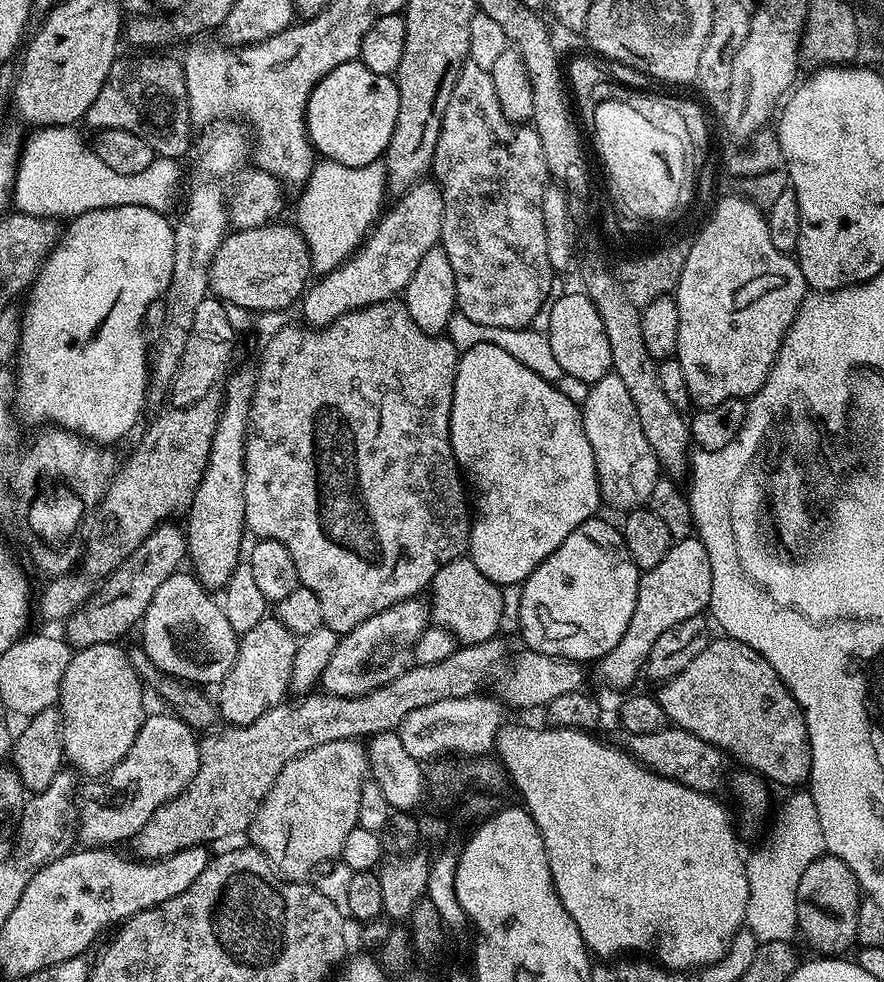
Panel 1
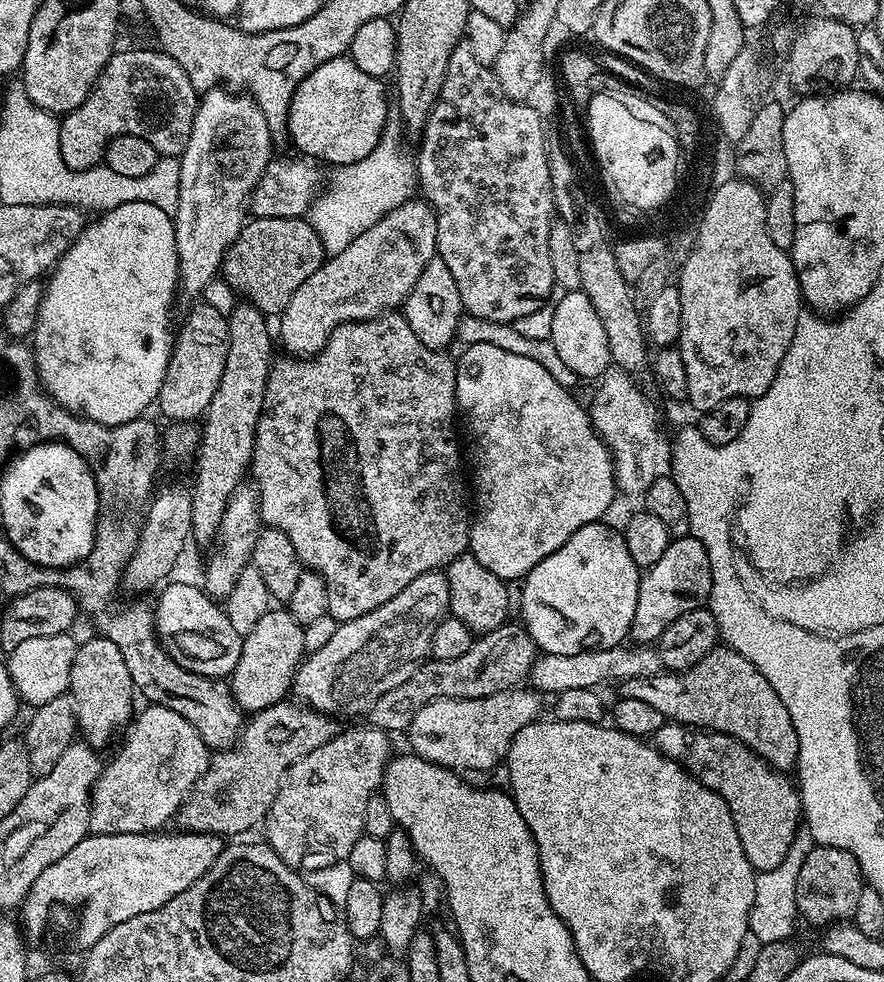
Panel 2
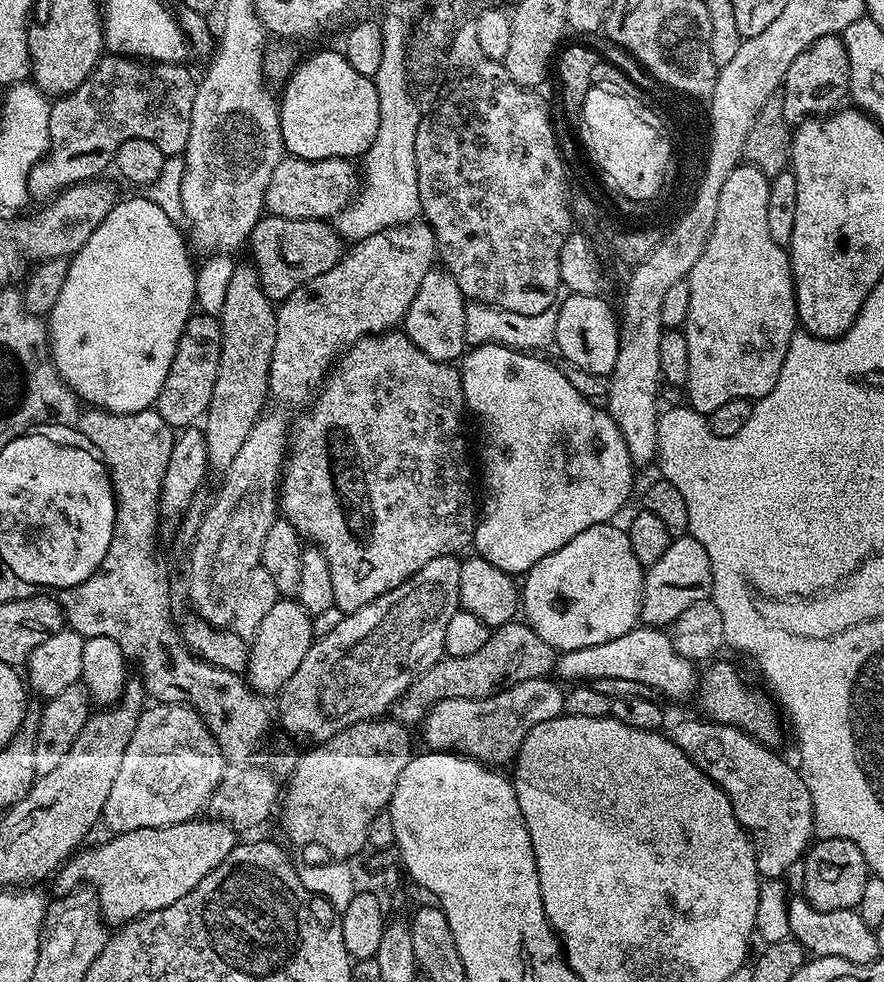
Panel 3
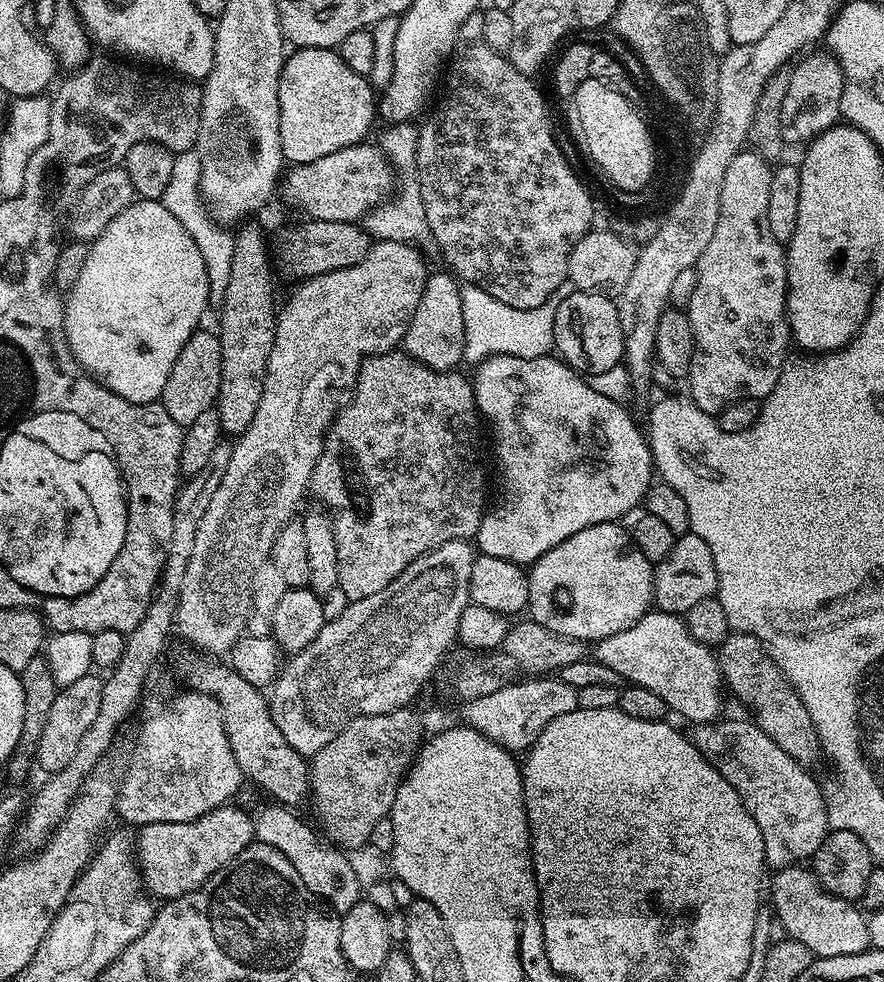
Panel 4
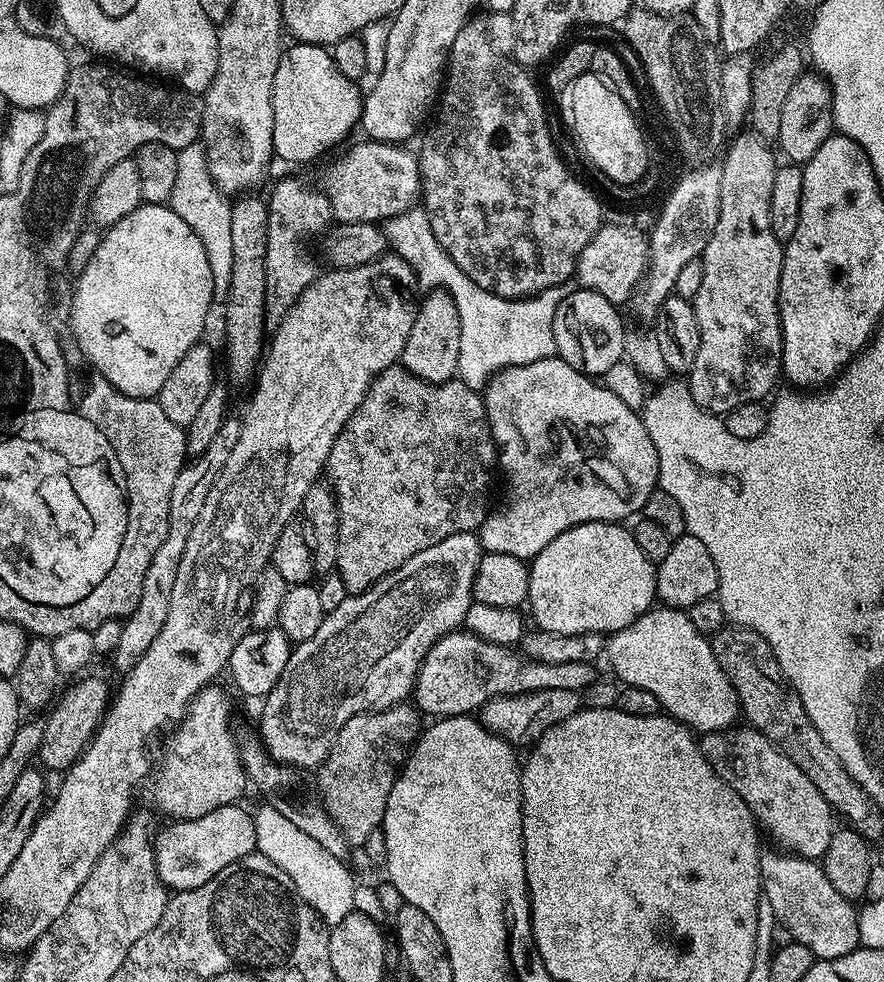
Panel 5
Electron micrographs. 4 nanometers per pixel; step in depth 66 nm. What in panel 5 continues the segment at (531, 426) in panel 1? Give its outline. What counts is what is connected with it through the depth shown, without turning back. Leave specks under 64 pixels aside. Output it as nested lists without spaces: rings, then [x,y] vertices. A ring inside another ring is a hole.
[[[553,355],[528,365],[505,368],[488,381],[482,395],[496,443],[498,468],[504,471],[508,483],[504,501],[489,511],[478,529],[484,552],[510,554],[528,562],[546,550],[558,534],[574,526],[595,520],[624,522],[627,516],[643,513],[650,494],[658,488],[658,450],[654,450],[654,442],[646,434],[643,415],[626,406],[600,382]]]

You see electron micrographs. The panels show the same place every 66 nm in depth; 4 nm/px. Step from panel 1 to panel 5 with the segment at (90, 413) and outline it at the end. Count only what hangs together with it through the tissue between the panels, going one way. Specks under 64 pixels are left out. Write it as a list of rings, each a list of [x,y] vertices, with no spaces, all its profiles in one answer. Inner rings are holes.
[[[141,203],[140,207],[126,214],[126,218],[122,218],[103,233],[98,250],[94,250],[90,262],[84,271],[79,273],[72,295],[72,333],[76,338],[76,345],[84,351],[89,364],[97,372],[101,372],[122,394],[134,398],[156,398],[159,397],[166,378],[170,378],[170,370],[178,366],[180,359],[194,345],[201,343],[203,336],[200,335],[208,324],[208,311],[211,310],[212,303],[214,303],[214,274],[210,270],[210,258],[207,257],[202,238],[198,238],[198,234],[182,218],[178,218],[178,214],[174,214],[174,210],[168,204]]]

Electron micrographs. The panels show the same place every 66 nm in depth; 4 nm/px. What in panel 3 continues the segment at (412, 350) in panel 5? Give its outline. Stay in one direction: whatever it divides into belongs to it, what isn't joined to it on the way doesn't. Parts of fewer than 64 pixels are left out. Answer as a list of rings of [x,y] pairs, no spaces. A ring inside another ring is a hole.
[[[434,266],[422,278],[418,286],[418,294],[414,294],[414,302],[410,302],[410,310],[406,310],[402,321],[404,335],[422,350],[422,354],[430,354],[430,358],[445,362],[456,362],[466,351],[466,301],[458,282],[447,270]]]

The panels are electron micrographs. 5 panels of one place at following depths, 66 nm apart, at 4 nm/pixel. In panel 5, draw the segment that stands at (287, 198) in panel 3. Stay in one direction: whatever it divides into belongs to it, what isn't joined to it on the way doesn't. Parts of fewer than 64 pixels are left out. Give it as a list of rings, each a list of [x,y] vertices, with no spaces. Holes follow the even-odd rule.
[[[361,139],[361,144],[356,144],[341,160],[336,160],[324,172],[324,184],[322,183],[322,191],[328,197],[332,206],[333,217],[342,224],[374,224],[394,218],[398,214],[402,214],[406,210],[417,207],[418,201],[422,196],[422,185],[420,182],[420,162],[415,151],[407,152],[407,147],[398,144],[383,144],[381,140]]]

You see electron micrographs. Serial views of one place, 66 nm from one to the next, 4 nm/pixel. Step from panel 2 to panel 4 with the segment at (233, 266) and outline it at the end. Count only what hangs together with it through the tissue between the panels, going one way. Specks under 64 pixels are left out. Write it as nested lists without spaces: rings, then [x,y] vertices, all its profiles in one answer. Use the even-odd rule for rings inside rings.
[[[311,218],[303,222],[305,224],[286,229],[274,240],[274,264],[279,275],[281,272],[284,276],[293,276],[296,282],[303,282],[346,266],[354,266],[368,253],[370,237],[359,223],[326,222]]]

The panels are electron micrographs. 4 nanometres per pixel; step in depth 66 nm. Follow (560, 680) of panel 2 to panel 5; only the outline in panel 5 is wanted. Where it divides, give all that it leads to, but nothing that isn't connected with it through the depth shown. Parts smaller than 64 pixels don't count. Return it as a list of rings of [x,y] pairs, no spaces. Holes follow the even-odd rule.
[[[649,608],[630,626],[607,637],[606,660],[612,663],[617,681],[624,680],[620,682],[629,688],[650,690],[667,715],[697,733],[723,732],[741,719],[740,699],[714,654],[712,641],[690,622],[687,611]]]

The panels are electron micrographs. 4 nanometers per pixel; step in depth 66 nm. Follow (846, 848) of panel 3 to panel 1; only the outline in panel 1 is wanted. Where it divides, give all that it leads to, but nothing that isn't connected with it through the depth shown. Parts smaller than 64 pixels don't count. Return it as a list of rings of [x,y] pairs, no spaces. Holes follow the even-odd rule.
[[[823,855],[810,862],[802,873],[802,879],[798,882],[798,898],[796,899],[796,927],[799,935],[808,939],[812,948],[817,948],[817,953],[832,958],[837,954],[844,954],[848,947],[856,944],[856,931],[858,930],[858,910],[862,899],[862,889],[856,881],[856,875],[837,856]]]

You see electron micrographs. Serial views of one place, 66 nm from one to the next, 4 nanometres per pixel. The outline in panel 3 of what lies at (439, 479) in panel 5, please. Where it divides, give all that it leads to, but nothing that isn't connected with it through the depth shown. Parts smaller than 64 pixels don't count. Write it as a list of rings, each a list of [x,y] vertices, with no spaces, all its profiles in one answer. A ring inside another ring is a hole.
[[[400,330],[382,332],[379,336],[363,336],[357,344],[349,344],[344,349],[323,381],[314,403],[304,414],[297,424],[295,421],[290,432],[290,451],[280,482],[278,508],[283,519],[289,520],[305,541],[322,550],[334,582],[335,607],[346,614],[358,610],[374,602],[374,598],[385,596],[390,590],[407,582],[418,570],[422,570],[422,566],[426,566],[426,562],[434,562],[434,558],[443,556],[456,556],[464,547],[472,544],[478,519],[478,496],[472,493],[472,464],[464,453],[468,448],[468,440],[464,437],[466,405],[459,367],[430,358],[430,354],[422,354],[422,350],[418,350],[418,346],[414,346],[414,342],[410,342],[410,338]]]

